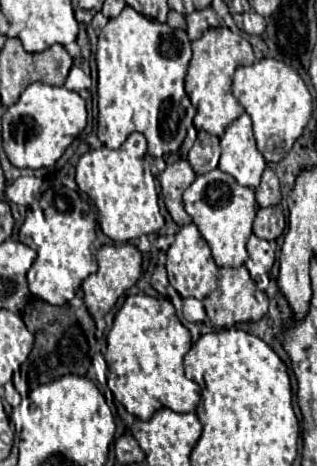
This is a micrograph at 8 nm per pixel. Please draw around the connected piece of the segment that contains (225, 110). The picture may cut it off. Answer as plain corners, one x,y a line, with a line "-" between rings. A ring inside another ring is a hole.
226,26
206,30
198,40
192,42
192,60
186,72
186,92
196,106
194,126
210,134
222,136
230,122
234,122
242,112
242,104
232,94
232,74
238,66
248,66
254,62
254,52
250,42
232,32

